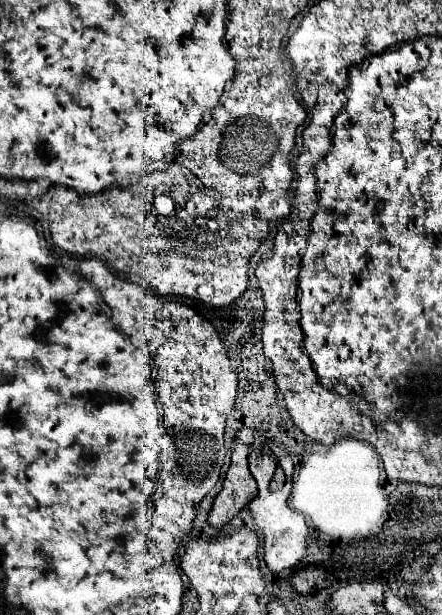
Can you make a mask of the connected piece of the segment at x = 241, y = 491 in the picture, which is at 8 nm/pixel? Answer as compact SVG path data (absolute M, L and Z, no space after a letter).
M235 443L223 489L215 497L213 509L209 513L209 525L213 529L221 529L223 525L227 525L245 505L253 501L253 497L257 497L257 483L247 467L247 455L249 447L243 443Z

